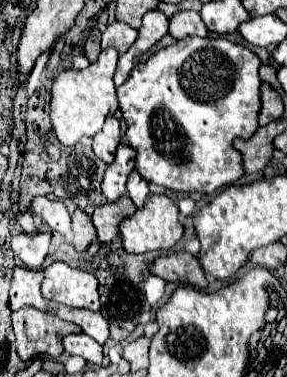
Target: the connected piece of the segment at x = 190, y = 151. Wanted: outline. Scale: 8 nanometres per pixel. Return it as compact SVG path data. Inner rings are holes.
M187 37L175 45L161 49L147 63L139 63L129 79L117 89L119 109L127 123L129 145L137 151L135 169L143 179L165 189L183 193L215 193L245 175L241 153L233 147L233 139L251 139L257 131L257 115L261 113L261 79L257 75L259 57L247 47L227 39Z

